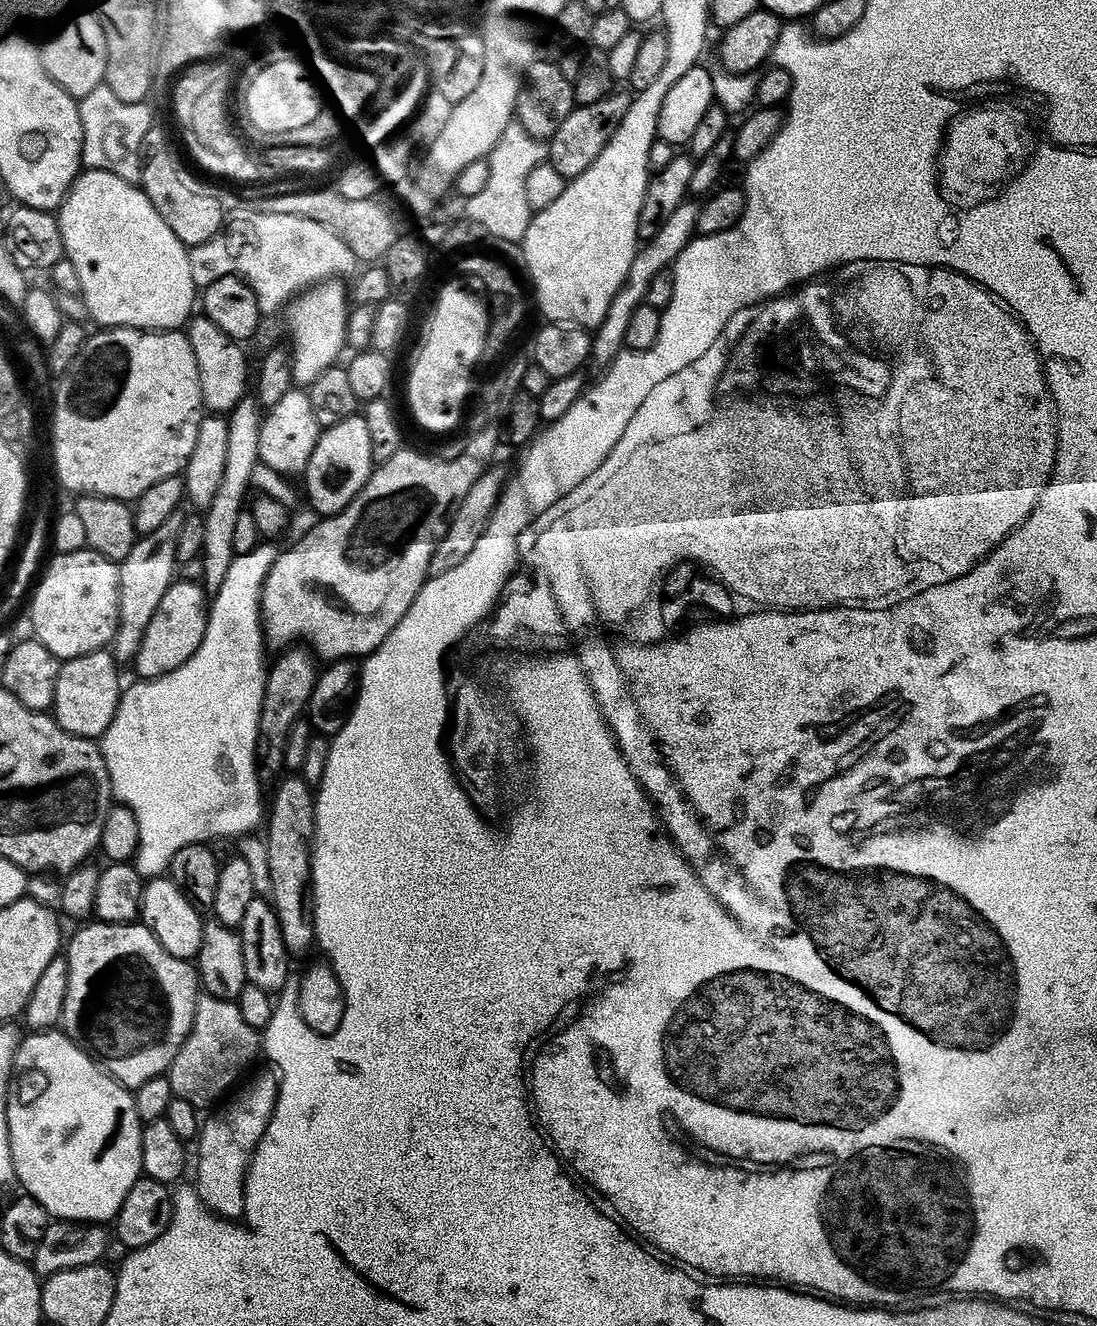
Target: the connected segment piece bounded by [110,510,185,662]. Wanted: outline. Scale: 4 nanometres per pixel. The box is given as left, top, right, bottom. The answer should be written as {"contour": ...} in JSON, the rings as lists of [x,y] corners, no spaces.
{"contour":[[[180,510],[170,514],[170,518],[166,518],[166,522],[162,522],[162,526],[158,526],[158,530],[140,536],[136,545],[130,550],[130,554],[126,554],[126,558],[119,561],[120,609],[118,610],[118,626],[115,634],[112,635],[110,645],[110,651],[117,661],[135,661],[138,646],[142,646],[142,634],[146,634],[146,626],[150,626],[150,618],[154,618],[154,610],[158,610],[158,602],[162,602],[162,594],[166,594],[166,590],[171,586],[174,577],[177,575],[176,543],[178,542],[178,530],[182,526],[184,518],[185,513]]]}

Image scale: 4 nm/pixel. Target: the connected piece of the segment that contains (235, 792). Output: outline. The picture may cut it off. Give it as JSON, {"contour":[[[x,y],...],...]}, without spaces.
{"contour":[[[261,542],[254,550],[250,550],[246,554],[233,555],[230,570],[226,570],[226,578],[222,582],[222,586],[211,597],[210,607],[207,609],[208,625],[198,650],[194,650],[194,654],[190,654],[190,658],[186,658],[186,662],[182,662],[182,666],[178,666],[178,670],[170,670],[170,674],[162,674],[153,680],[137,679],[136,684],[130,685],[129,688],[127,685],[120,693],[120,705],[116,711],[116,717],[110,722],[110,726],[104,731],[103,736],[99,737],[100,752],[104,755],[106,770],[112,783],[113,797],[123,807],[132,811],[134,818],[138,818],[139,851],[152,856],[151,875],[153,877],[160,878],[167,873],[174,854],[178,854],[178,850],[182,850],[182,846],[202,844],[216,836],[239,838],[256,830],[259,824],[261,827],[266,808],[262,800],[260,804],[262,781],[256,771],[256,741],[260,734],[260,707],[264,697],[266,641],[260,618],[260,591],[264,585],[266,574],[272,569],[272,564],[278,555],[278,548],[272,544],[275,543]]]}

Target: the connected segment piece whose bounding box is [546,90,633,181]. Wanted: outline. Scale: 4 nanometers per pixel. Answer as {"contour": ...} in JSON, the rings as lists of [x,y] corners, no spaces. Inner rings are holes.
{"contour":[[[613,90],[607,96],[600,98],[598,102],[577,104],[570,110],[570,114],[566,114],[562,126],[558,126],[558,130],[554,130],[554,134],[546,141],[547,163],[552,164],[554,170],[564,176],[565,181],[573,180],[578,174],[590,170],[598,154],[606,150],[606,142],[610,142],[614,130],[618,130],[619,124],[622,123],[622,118],[626,118],[626,110],[630,110],[632,97],[631,91]]]}

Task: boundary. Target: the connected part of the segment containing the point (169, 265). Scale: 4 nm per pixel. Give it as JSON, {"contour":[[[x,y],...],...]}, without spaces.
{"contour":[[[89,168],[81,171],[72,183],[72,189],[68,191],[67,196],[59,206],[58,219],[62,230],[65,257],[70,262],[74,262],[74,270],[78,270],[78,282],[80,283],[78,294],[86,302],[89,317],[100,323],[97,325],[104,328],[142,328],[145,330],[180,330],[187,325],[194,312],[192,307],[195,304],[197,307],[198,304],[198,289],[194,282],[194,274],[190,274],[188,248],[177,238],[174,230],[170,230],[170,226],[166,226],[166,222],[162,222],[162,214],[158,214],[158,210],[154,210],[154,206],[150,202],[150,198],[146,198],[143,188],[118,178],[118,174],[110,174],[106,170]]]}

